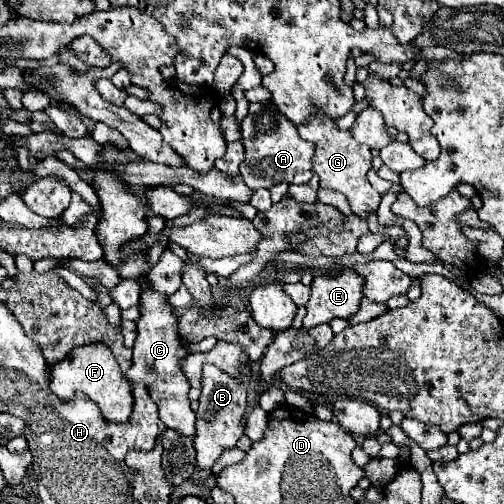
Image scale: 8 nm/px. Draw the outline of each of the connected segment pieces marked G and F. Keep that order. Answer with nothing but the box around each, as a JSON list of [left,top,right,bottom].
[[297,108,379,218],[51,344,133,422]]

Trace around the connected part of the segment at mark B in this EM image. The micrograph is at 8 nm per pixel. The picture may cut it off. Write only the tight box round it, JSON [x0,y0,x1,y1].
[195,364,247,468]

